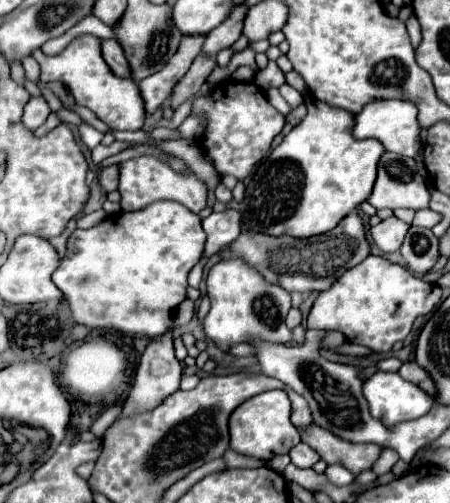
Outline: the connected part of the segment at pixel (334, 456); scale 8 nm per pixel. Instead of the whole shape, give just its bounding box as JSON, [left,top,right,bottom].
[298,423,382,475]

